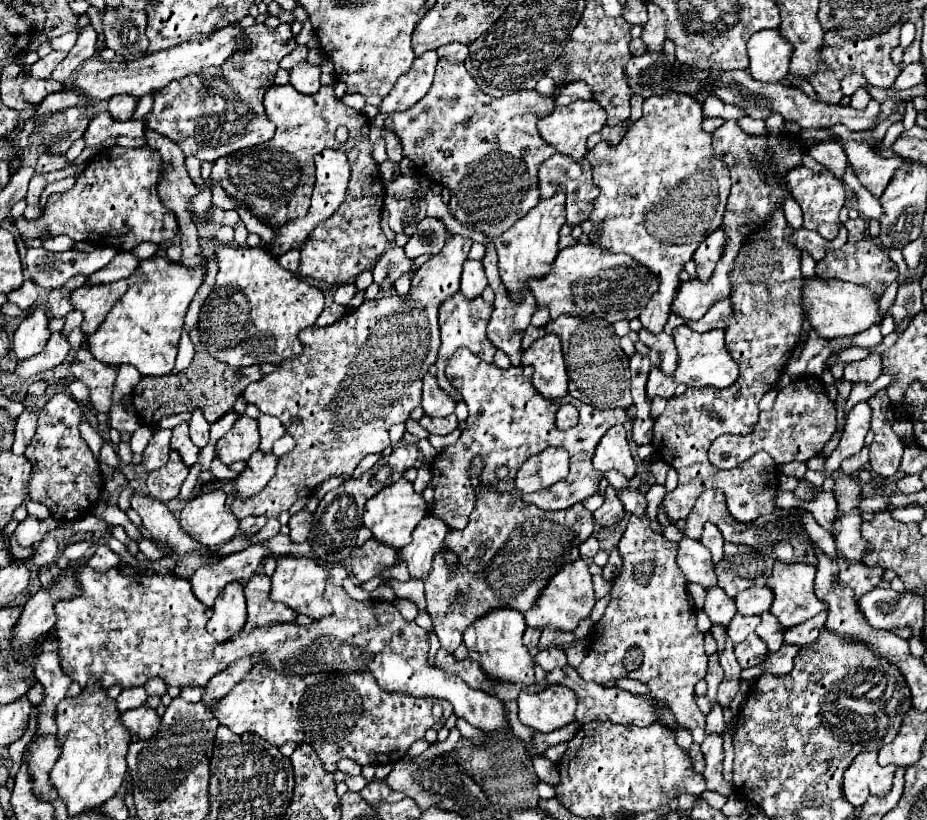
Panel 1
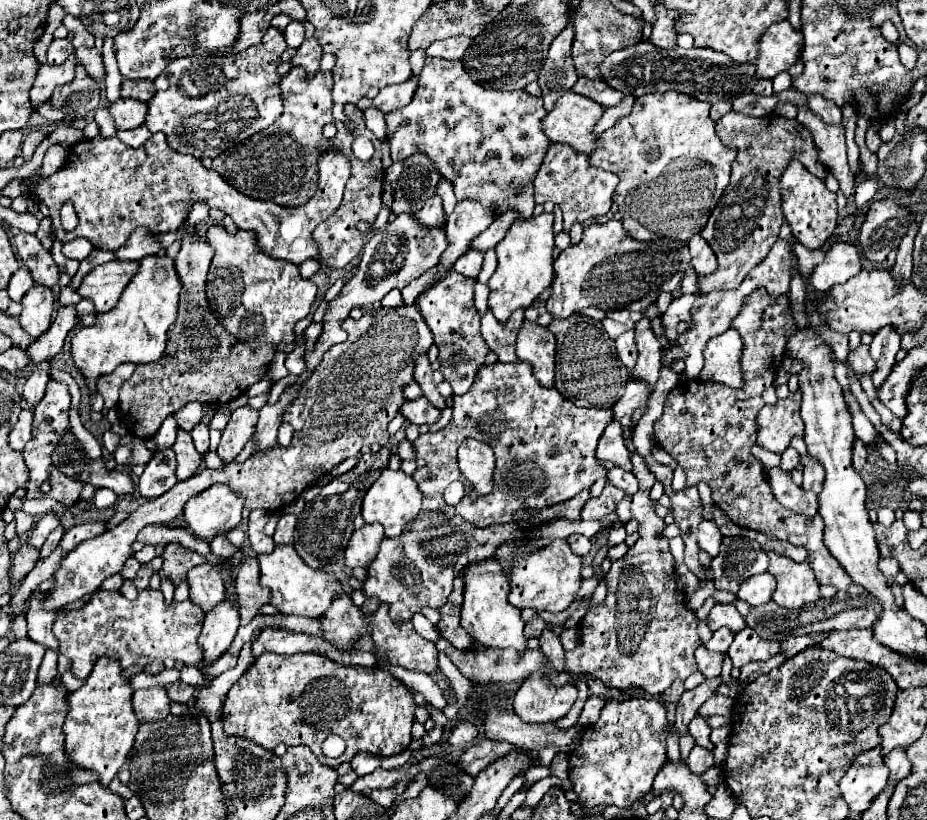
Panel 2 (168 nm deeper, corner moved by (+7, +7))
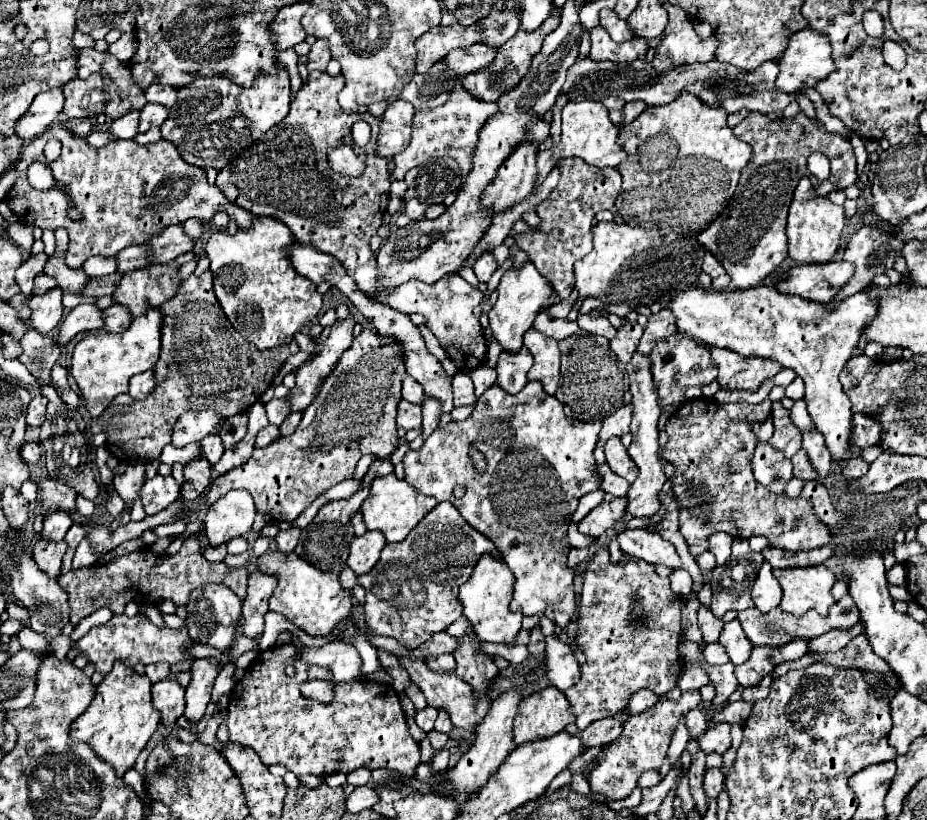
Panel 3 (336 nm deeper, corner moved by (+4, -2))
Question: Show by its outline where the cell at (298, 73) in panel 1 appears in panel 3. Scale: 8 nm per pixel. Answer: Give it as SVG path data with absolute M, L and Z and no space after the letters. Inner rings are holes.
M317 39L309 51L309 71L313 69L319 69L319 71L325 71L327 69L327 63L331 61L331 55L329 55L329 43L325 39Z

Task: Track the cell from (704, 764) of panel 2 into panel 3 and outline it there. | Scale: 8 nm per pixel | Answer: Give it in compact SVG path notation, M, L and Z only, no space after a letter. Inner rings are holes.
M709 769L705 773L705 793L709 799L717 799L725 787L725 775L719 769Z

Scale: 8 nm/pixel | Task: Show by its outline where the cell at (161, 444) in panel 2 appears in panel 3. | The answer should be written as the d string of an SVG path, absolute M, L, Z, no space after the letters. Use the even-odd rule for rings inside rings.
M187 411L179 417L173 429L173 445L185 447L189 443L197 443L203 437L217 431L217 427L223 423L223 415L215 411Z

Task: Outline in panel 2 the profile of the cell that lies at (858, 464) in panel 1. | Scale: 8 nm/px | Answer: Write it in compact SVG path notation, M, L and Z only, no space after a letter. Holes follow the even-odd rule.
M856 438L854 442L854 448L852 448L852 458L854 458L854 468L860 472L862 466L866 464L866 458L868 458L868 452L866 452L866 444L862 440Z

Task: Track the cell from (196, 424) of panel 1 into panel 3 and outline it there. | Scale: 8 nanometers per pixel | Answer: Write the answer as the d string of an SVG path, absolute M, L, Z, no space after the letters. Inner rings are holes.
M207 435L207 437L201 441L201 451L205 453L205 459L213 465L215 461L221 459L225 447L223 447L223 441L219 439L219 435Z

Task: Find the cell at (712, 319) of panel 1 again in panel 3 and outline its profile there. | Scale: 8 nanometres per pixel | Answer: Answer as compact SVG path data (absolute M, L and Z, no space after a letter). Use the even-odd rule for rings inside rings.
M661 309L657 315L651 315L647 319L647 325L645 325L645 331L643 331L643 339L639 341L637 351L647 355L659 339L667 339L667 337L671 337L675 333L677 333L677 327L675 327L673 313L669 309Z

